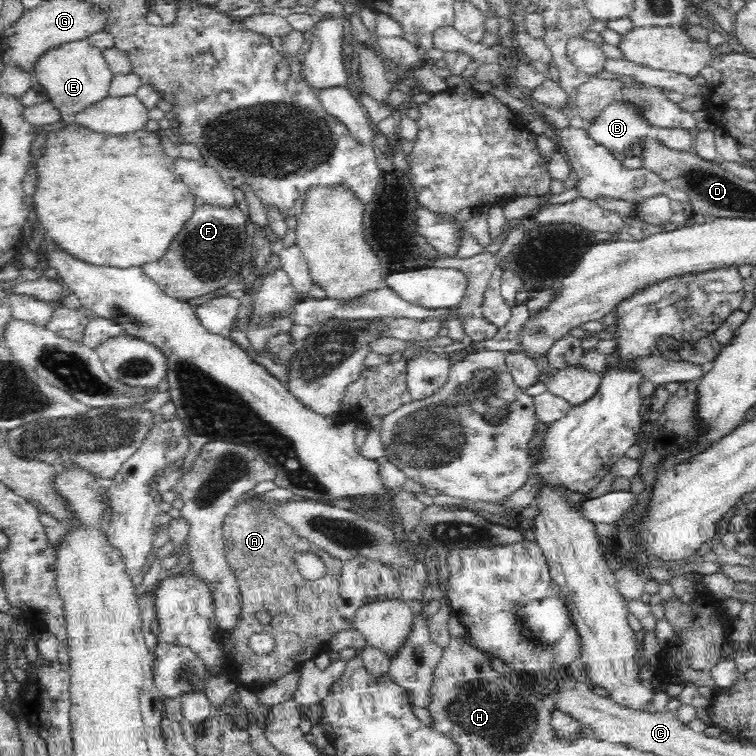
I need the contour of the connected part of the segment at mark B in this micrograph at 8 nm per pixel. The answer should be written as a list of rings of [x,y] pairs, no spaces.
[[[612,102],[588,123],[585,131],[588,138],[603,146],[610,155],[622,157],[634,142],[649,137],[649,129],[632,107]]]

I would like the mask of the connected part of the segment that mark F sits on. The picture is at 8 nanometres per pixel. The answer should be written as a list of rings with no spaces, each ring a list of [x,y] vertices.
[[[205,203],[194,207],[191,217],[172,239],[168,250],[159,258],[144,262],[139,267],[167,296],[181,302],[191,302],[222,289],[227,282],[237,279],[246,254],[246,220],[248,217],[234,204],[231,207],[212,206]]]

